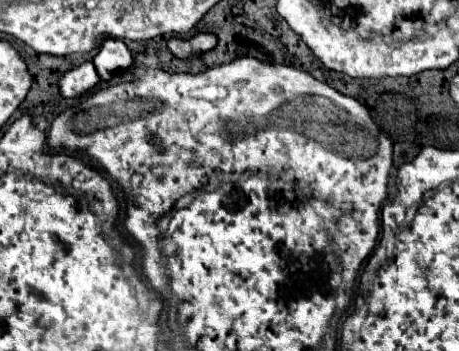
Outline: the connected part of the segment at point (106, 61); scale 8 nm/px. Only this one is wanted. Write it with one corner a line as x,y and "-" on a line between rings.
106,38
100,48
98,54
92,58
96,72
102,80
110,80
116,72
124,72
132,66
132,54
130,50
124,46
122,40
114,40
114,38

